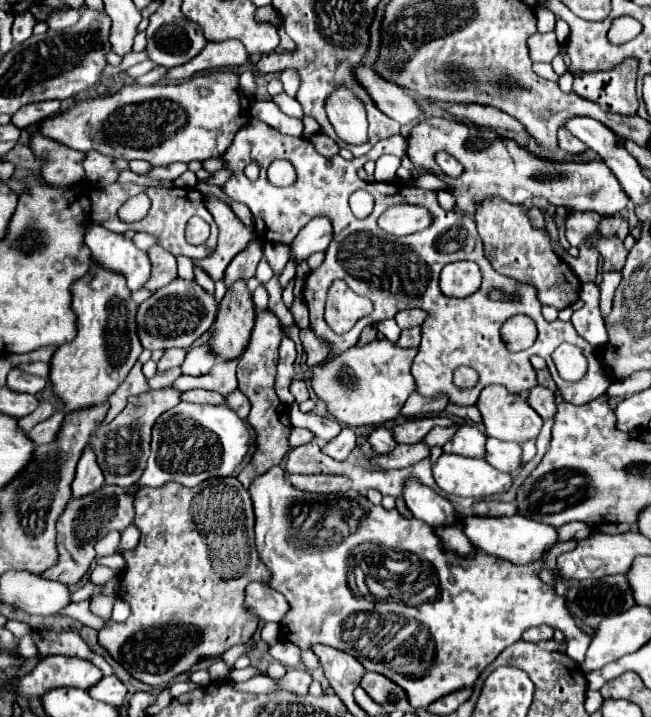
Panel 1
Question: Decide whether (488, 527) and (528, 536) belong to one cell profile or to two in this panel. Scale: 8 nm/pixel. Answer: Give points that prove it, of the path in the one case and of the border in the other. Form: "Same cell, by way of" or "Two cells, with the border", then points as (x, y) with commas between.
Same cell, by way of (506, 529)

